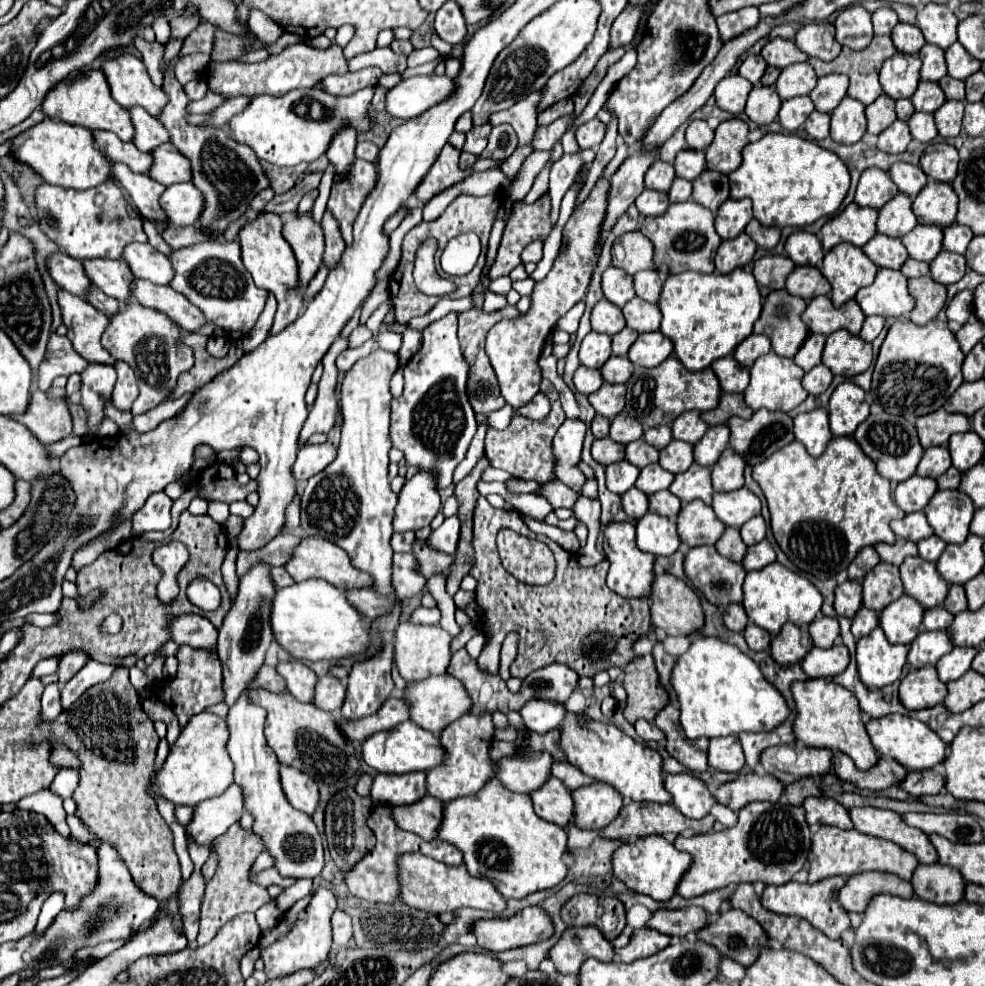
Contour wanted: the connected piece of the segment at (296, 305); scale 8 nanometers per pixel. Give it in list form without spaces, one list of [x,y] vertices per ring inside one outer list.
[[[262,214],[256,220],[250,220],[240,230],[240,246],[242,246],[242,260],[248,272],[252,274],[256,286],[266,288],[274,292],[278,300],[278,312],[274,318],[274,326],[270,334],[278,334],[278,330],[284,330],[304,308],[304,288],[300,288],[298,278],[298,262],[294,256],[294,250],[282,236],[282,220],[276,214]]]

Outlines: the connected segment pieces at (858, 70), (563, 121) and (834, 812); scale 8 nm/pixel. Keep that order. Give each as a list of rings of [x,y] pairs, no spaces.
[[[874,36],[874,40],[870,42],[870,46],[866,46],[864,50],[856,52],[856,50],[850,50],[850,48],[842,48],[842,52],[832,62],[822,62],[818,58],[808,58],[808,62],[812,64],[812,68],[816,70],[818,76],[826,76],[826,74],[832,74],[832,72],[846,74],[850,78],[848,96],[860,100],[862,104],[872,104],[882,94],[882,88],[880,88],[880,82],[878,82],[880,66],[882,66],[884,60],[888,60],[894,54],[896,54],[896,48],[894,48],[890,36]]]
[[[564,116],[546,128],[538,128],[534,134],[534,140],[532,140],[534,148],[536,150],[550,150],[554,146],[554,142],[558,142],[562,138],[562,134],[566,132],[568,122],[570,122],[570,116]]]
[[[828,796],[806,798],[804,810],[806,810],[808,824],[828,824],[828,826],[838,826],[842,830],[854,828],[848,808],[844,808],[834,798],[828,798]]]

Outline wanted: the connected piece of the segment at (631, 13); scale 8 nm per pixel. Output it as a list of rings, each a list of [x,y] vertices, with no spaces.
[[[626,6],[626,10],[614,20],[612,32],[610,32],[610,46],[608,46],[608,50],[620,48],[620,46],[630,46],[630,42],[634,40],[636,30],[638,30],[640,12],[642,12],[642,8]]]

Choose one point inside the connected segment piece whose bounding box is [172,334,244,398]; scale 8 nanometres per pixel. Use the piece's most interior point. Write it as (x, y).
(205, 366)

